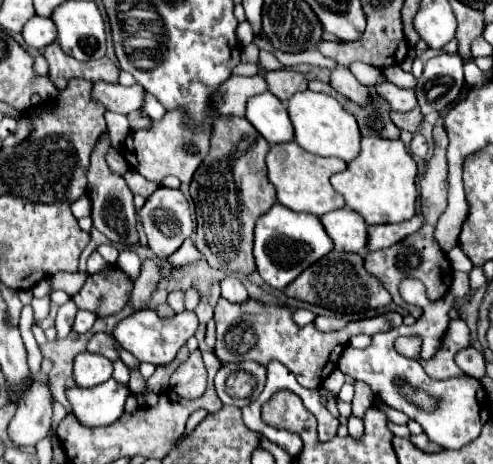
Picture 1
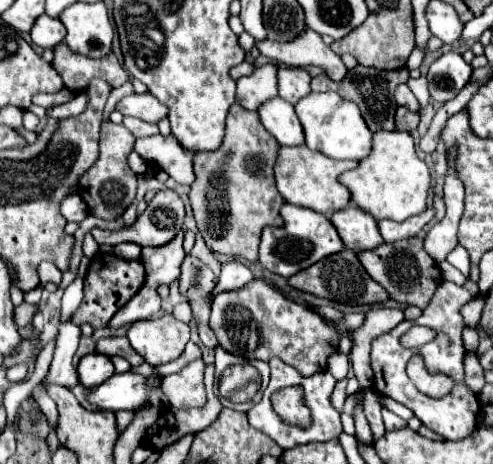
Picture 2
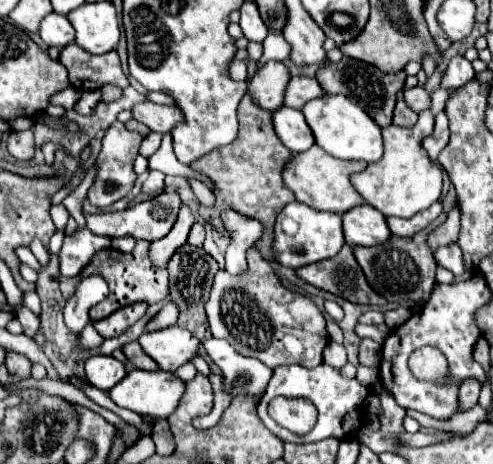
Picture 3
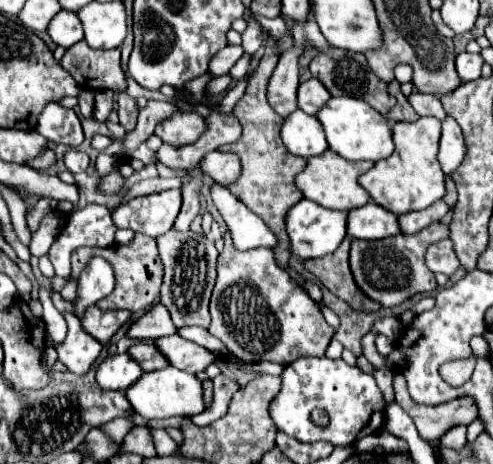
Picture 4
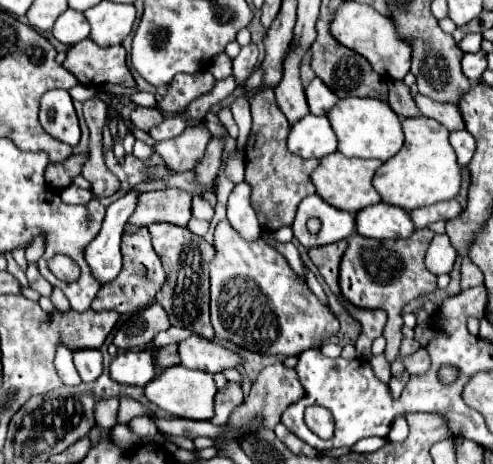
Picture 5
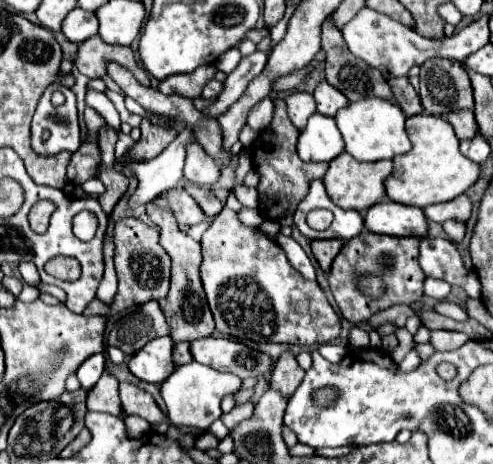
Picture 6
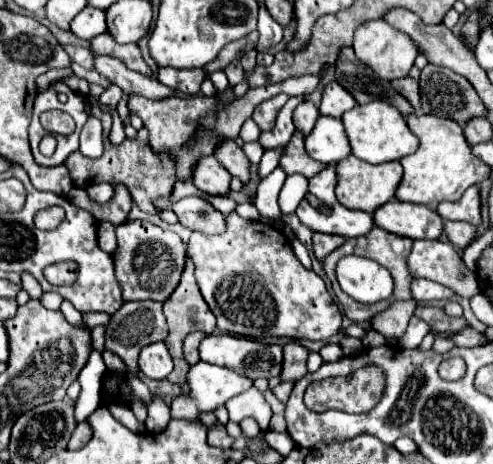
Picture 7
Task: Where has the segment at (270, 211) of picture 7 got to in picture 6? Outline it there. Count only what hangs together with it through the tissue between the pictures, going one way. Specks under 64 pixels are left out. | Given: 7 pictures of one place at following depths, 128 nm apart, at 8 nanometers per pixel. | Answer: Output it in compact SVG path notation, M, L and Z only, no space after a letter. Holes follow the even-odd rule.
M278 232L278 234L276 234L276 242L284 248L290 264L292 264L298 272L302 272L304 278L308 278L308 280L314 280L314 278L316 278L316 276L314 276L314 266L312 266L310 258L308 258L306 252L294 242L294 238L288 238L288 236L284 236L282 232Z

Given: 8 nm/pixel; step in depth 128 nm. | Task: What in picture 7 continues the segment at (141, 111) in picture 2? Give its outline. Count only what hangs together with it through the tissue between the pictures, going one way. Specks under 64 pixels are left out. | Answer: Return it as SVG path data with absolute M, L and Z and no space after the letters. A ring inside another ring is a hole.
M206 156L196 164L196 172L192 176L194 186L206 196L226 196L230 192L232 176L214 156Z

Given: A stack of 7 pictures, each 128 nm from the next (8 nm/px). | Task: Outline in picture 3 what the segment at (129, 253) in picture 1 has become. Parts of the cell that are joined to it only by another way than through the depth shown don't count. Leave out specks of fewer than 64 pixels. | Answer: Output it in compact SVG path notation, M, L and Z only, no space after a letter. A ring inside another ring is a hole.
M124 236L124 238L114 238L112 240L112 248L120 250L120 252L132 252L134 246L136 246L136 238L134 236Z

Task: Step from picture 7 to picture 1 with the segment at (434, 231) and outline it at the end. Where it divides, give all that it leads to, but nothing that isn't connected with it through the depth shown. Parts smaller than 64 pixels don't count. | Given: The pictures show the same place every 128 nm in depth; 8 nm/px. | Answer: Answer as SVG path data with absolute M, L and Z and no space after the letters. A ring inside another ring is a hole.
M340 208L324 214L322 224L328 236L334 240L334 250L338 252L358 252L366 250L368 226L360 214L350 208Z

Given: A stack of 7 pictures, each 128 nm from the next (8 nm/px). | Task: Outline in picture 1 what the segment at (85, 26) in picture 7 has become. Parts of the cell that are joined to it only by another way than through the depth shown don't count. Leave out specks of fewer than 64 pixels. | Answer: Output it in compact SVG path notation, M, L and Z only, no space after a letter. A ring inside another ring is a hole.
M34 16L26 22L22 36L26 40L28 46L44 50L48 44L52 44L58 36L56 24L52 22L52 18L42 18L42 16Z

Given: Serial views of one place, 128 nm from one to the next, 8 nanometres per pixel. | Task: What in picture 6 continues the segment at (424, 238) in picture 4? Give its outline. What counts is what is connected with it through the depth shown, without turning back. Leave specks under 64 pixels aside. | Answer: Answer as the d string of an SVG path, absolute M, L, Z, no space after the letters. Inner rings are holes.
M362 232L360 236L344 244L336 260L332 262L328 282L330 282L334 300L348 322L358 324L358 322L370 320L372 314L386 310L394 304L412 304L422 298L422 282L426 276L424 272L420 272L418 244L420 244L420 238L398 238L398 236L384 236L374 232ZM354 274L378 274L386 282L386 294L378 300L362 296L352 284Z

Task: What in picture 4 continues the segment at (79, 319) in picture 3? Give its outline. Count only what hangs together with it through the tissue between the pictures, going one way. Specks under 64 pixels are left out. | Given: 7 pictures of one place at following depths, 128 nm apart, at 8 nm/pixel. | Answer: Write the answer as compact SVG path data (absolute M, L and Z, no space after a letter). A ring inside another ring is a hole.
M100 256L92 258L80 274L78 280L78 298L74 302L76 316L84 314L84 310L104 296L108 296L114 288L114 270L112 264Z

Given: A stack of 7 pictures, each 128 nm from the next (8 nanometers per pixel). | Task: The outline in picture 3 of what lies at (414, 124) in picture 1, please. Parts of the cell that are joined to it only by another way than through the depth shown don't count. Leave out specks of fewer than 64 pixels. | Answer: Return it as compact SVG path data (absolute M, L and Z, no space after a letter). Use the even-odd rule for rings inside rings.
M398 92L398 100L396 100L392 124L396 124L396 126L414 126L416 120L418 120L418 114L412 112L412 110L406 106L402 92Z

